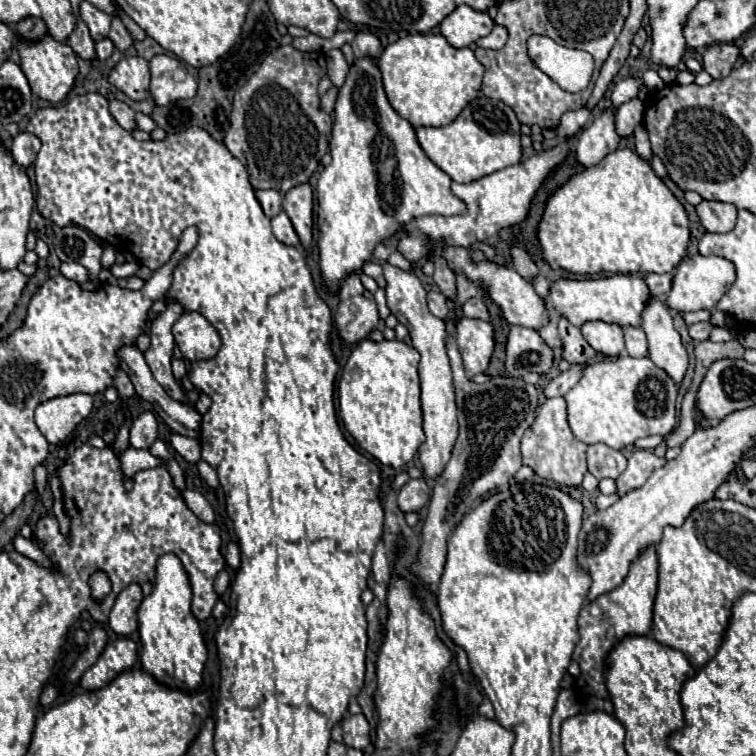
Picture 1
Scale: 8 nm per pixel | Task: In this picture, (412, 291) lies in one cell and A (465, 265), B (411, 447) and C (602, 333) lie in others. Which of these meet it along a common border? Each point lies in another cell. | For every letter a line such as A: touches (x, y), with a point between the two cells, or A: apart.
A: apart
B: touches (419, 397)
C: apart

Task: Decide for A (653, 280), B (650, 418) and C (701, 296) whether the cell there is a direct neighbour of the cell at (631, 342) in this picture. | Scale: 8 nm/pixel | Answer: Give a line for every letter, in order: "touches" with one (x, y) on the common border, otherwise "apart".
A: apart
B: touches (635, 357)
C: apart

